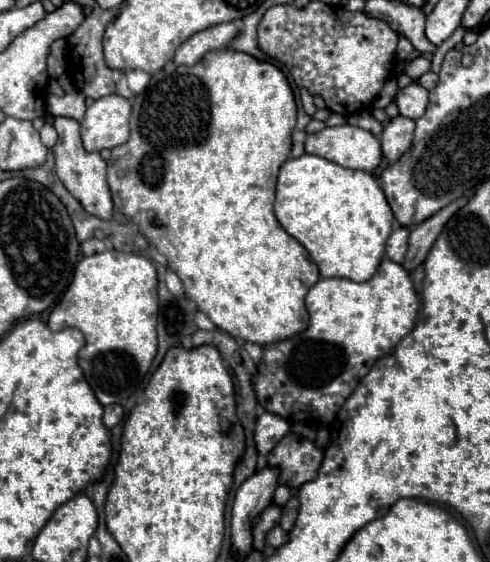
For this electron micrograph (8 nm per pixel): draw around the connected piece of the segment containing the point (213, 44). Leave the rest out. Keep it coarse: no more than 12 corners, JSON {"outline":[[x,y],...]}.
{"outline":[[232,22],[196,32],[172,58],[194,66],[206,52],[230,44],[238,28]]}

